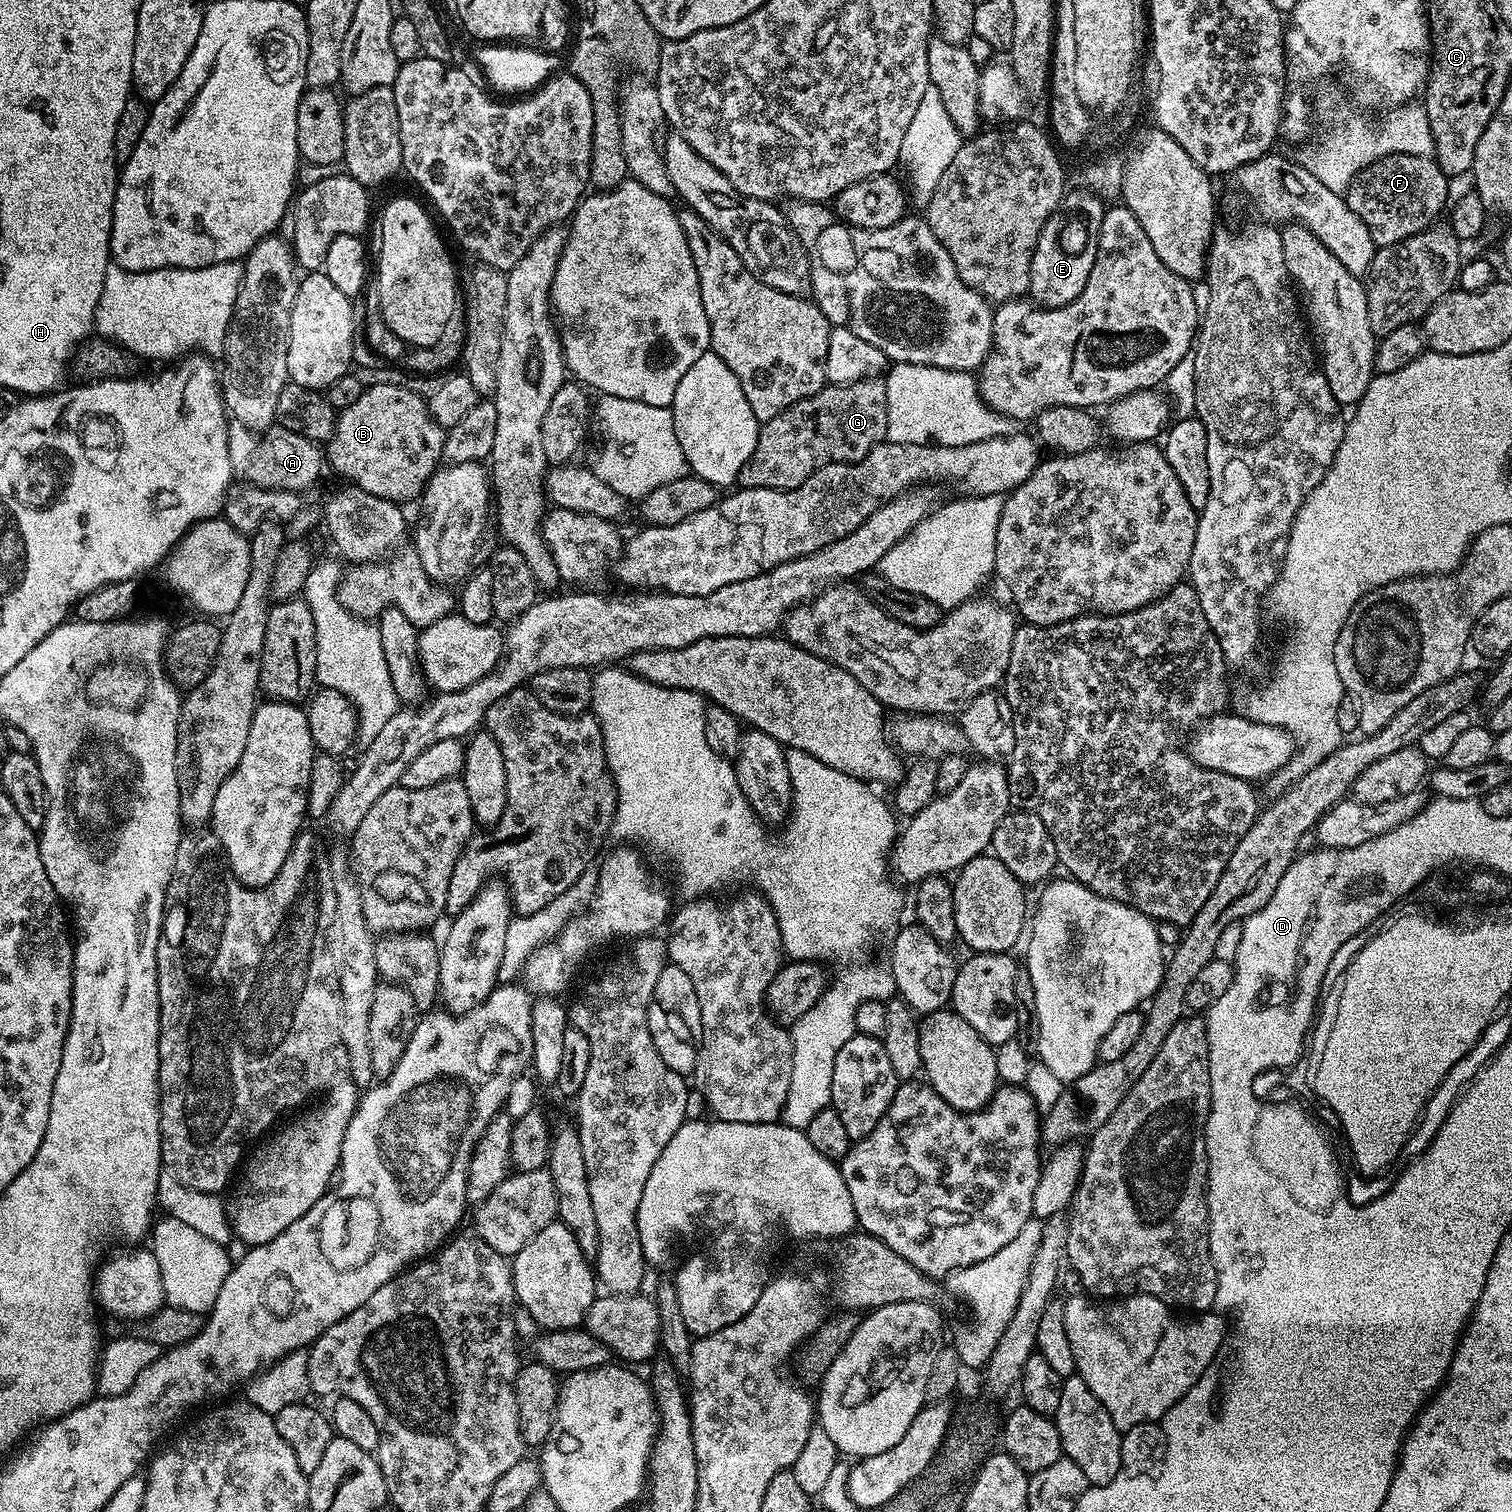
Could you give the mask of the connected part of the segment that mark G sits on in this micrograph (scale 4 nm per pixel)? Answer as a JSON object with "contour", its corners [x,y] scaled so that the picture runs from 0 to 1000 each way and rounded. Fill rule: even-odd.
{"contour":[[[582,250],[568,251],[564,254],[546,255],[536,265],[529,265],[511,278],[505,278],[501,295],[491,308],[488,318],[489,323],[527,323],[536,313],[544,311],[547,307],[565,307],[578,295],[586,291],[586,255]]]}

